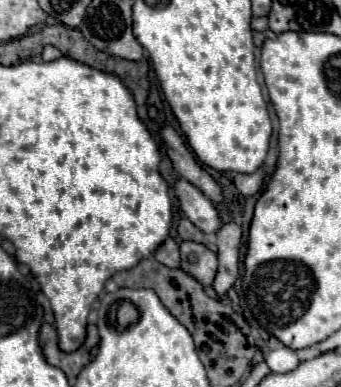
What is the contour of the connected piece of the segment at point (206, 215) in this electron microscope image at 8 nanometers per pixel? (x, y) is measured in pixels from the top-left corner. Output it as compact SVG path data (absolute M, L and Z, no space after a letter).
M178 178L172 184L172 192L180 204L180 210L192 220L196 228L200 228L204 234L214 234L220 228L220 218L214 208L214 204L188 180Z

